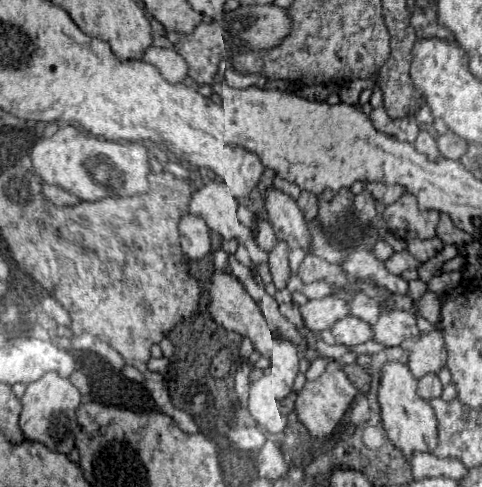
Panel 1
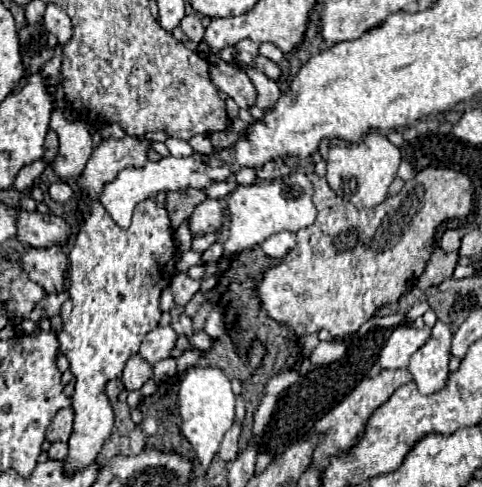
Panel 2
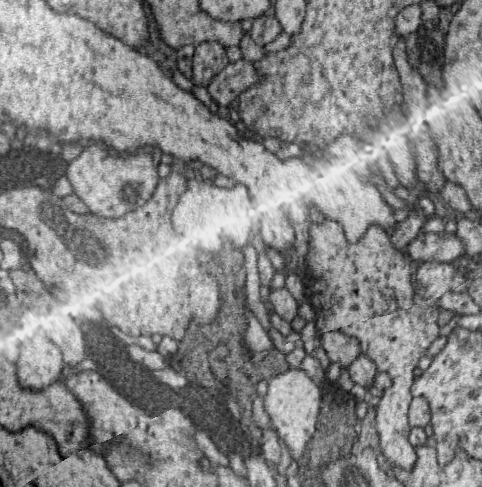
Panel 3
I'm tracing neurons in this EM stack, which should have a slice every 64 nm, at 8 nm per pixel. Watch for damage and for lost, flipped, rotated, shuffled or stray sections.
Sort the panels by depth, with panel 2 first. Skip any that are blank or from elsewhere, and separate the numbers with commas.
2, 3, 1

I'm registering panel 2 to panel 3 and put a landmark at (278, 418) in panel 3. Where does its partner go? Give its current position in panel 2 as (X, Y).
(222, 418)

